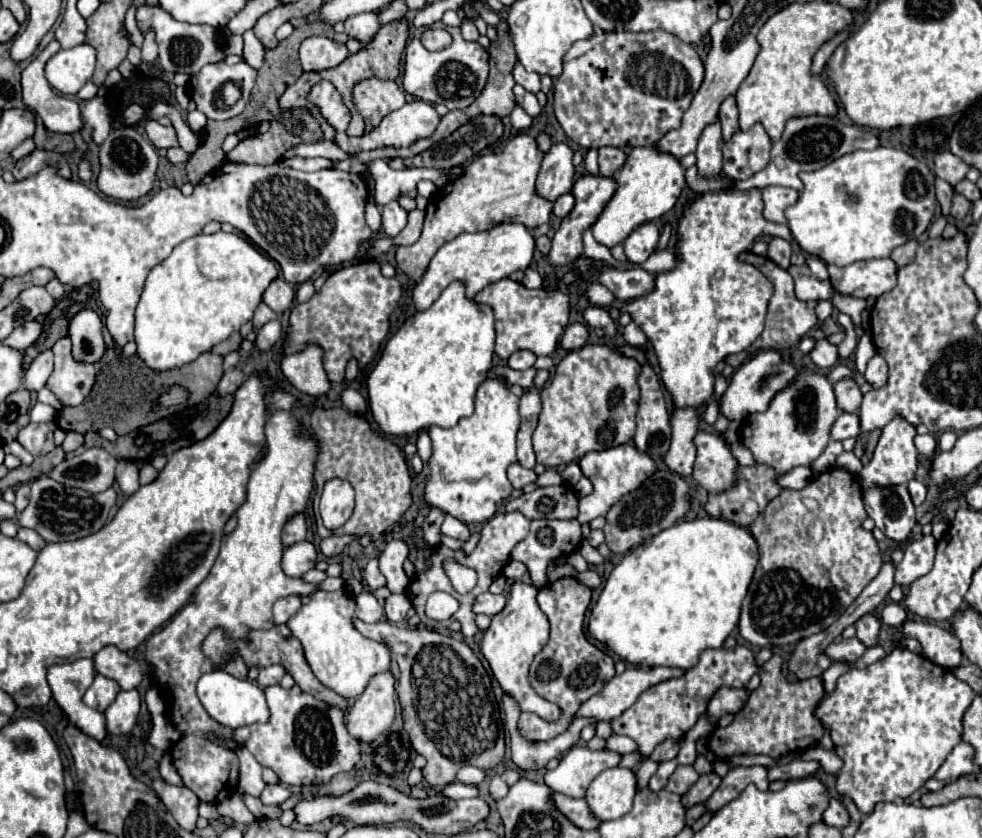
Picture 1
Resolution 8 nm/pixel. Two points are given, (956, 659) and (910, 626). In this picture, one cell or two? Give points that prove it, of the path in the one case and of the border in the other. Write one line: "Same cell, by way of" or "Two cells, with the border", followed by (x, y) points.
Same cell, by way of (935, 631)

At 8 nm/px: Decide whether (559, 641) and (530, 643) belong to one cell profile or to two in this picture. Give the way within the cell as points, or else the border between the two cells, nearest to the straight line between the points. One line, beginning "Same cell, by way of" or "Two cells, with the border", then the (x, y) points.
Two cells, with the border (543, 697), (535, 693), (528, 680), (528, 674), (534, 658), (545, 648), (550, 637), (549, 620), (537, 603), (537, 595), (540, 590)

